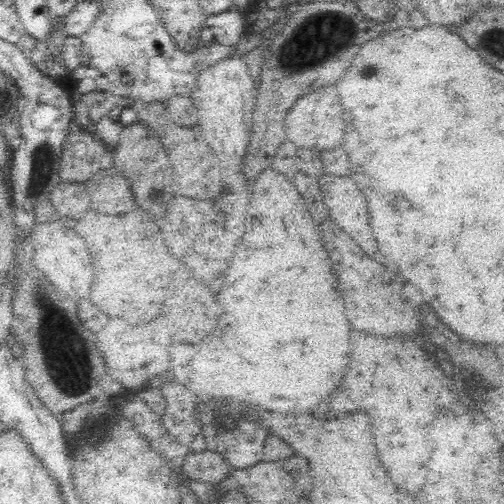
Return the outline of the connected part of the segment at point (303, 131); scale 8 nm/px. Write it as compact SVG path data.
M327 86L302 96L288 112L285 124L288 124L288 132L292 132L292 136L296 136L298 140L308 140L308 144L316 148L332 148L336 140L342 140L344 137L343 113L336 90L332 86Z

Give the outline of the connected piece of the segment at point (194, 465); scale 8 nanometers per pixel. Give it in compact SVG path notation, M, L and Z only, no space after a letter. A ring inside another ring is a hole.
M208 449L197 453L188 451L182 464L182 470L189 479L210 483L215 487L227 481L233 469L226 463L222 453Z

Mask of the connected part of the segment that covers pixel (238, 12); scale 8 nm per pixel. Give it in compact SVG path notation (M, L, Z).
M230 8L222 14L207 16L204 28L199 32L202 45L234 45L240 42L240 38L246 34L246 22L244 19L244 8Z

